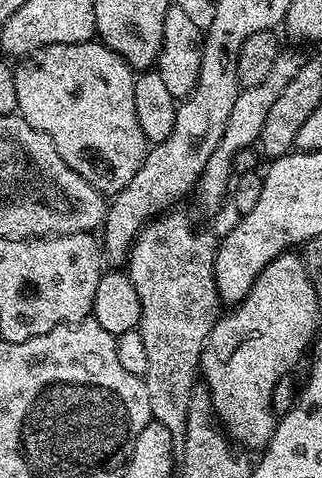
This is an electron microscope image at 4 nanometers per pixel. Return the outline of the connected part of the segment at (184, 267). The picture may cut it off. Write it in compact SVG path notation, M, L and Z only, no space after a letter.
M169 210L145 224L143 230L138 234L138 238L132 243L132 250L128 253L126 261L127 276L134 284L135 290L138 292L138 299L141 303L141 320L140 333L142 334L142 342L146 342L147 369L144 377L144 385L146 386L146 394L150 394L150 410L152 418L158 422L162 422L162 426L166 426L166 430L170 430L170 438L172 439L173 449L179 450L184 447L186 442L186 410L190 410L190 398L192 392L198 386L198 373L200 370L200 352L204 349L206 338L210 334L210 330L215 326L217 320L222 315L222 305L220 303L220 295L218 294L218 286L214 278L214 258L216 257L216 249L218 240L211 231L199 232L192 225L192 220L186 213L181 210Z

